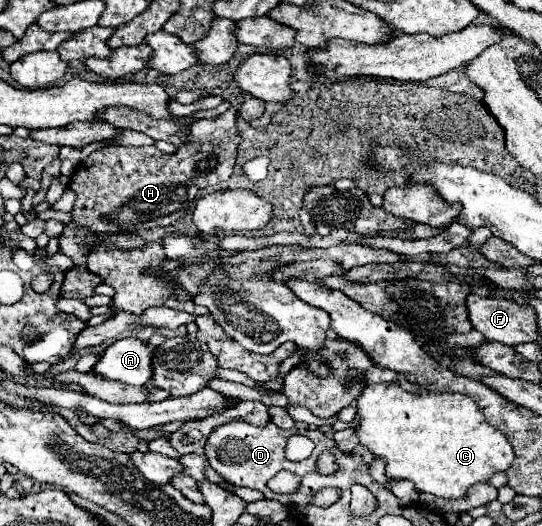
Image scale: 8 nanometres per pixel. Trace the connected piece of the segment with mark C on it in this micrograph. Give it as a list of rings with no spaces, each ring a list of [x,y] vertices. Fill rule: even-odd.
[[[369,385],[357,397],[357,415],[353,419],[355,433],[375,457],[385,461],[385,475],[395,481],[411,481],[417,491],[431,493],[443,499],[461,499],[469,487],[487,481],[493,473],[505,471],[513,457],[513,447],[507,437],[491,427],[471,397],[459,393],[409,393],[399,385]]]

